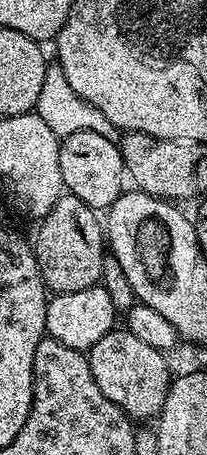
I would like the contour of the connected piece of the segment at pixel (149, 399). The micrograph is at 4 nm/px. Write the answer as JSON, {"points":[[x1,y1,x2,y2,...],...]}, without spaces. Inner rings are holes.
{"points":[[113,328,110,332,106,332,106,336,102,336,102,340,98,340,98,344,94,344,86,353,90,373,94,375,94,384,98,384,98,388,102,388,102,396,106,396,106,400,118,404,118,408,122,408,129,418,140,424,147,423,144,422,147,418,155,419,159,415,170,385,168,362,164,359,167,358,165,351,150,348,150,344,138,340,138,336,134,336,134,332,130,332,126,328]]}

